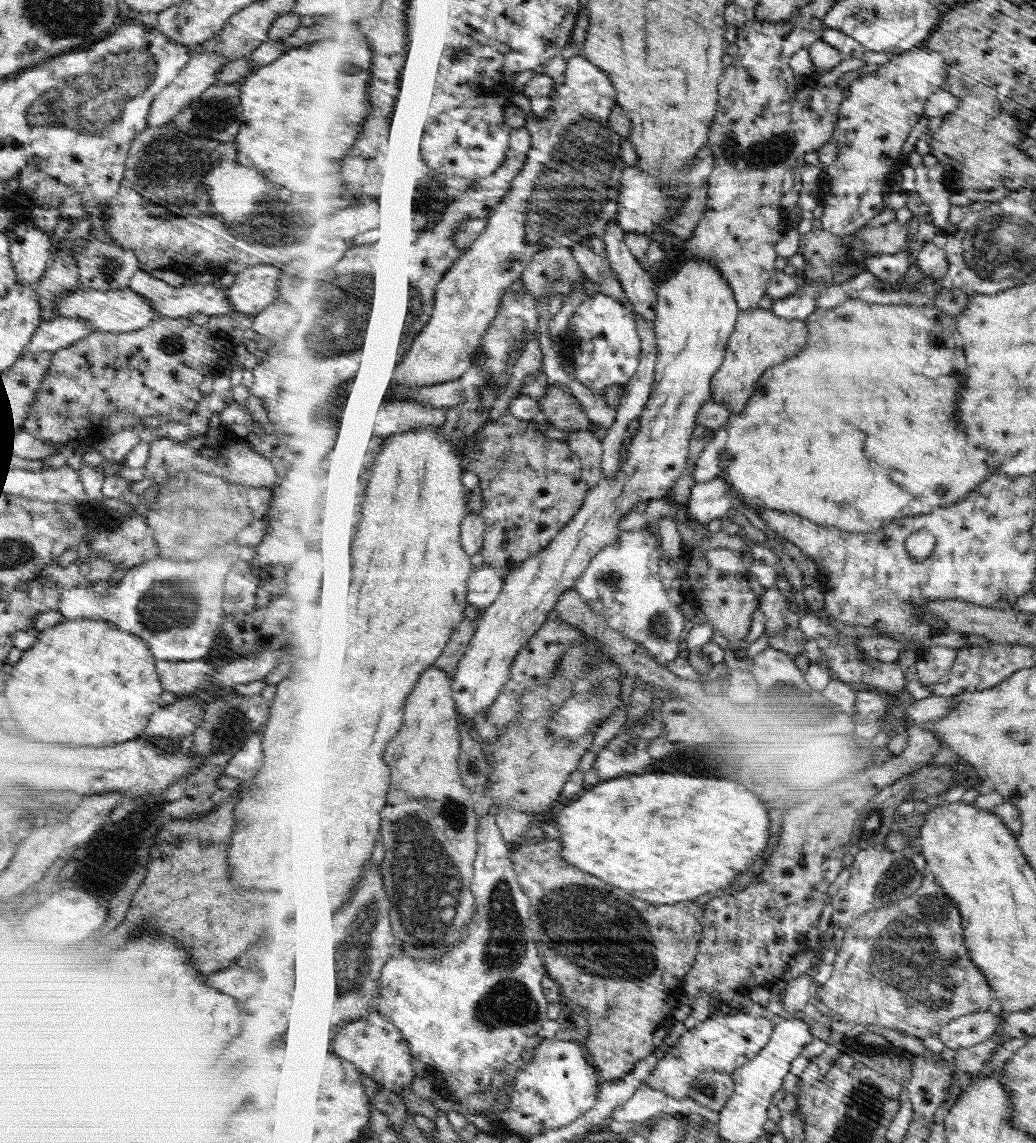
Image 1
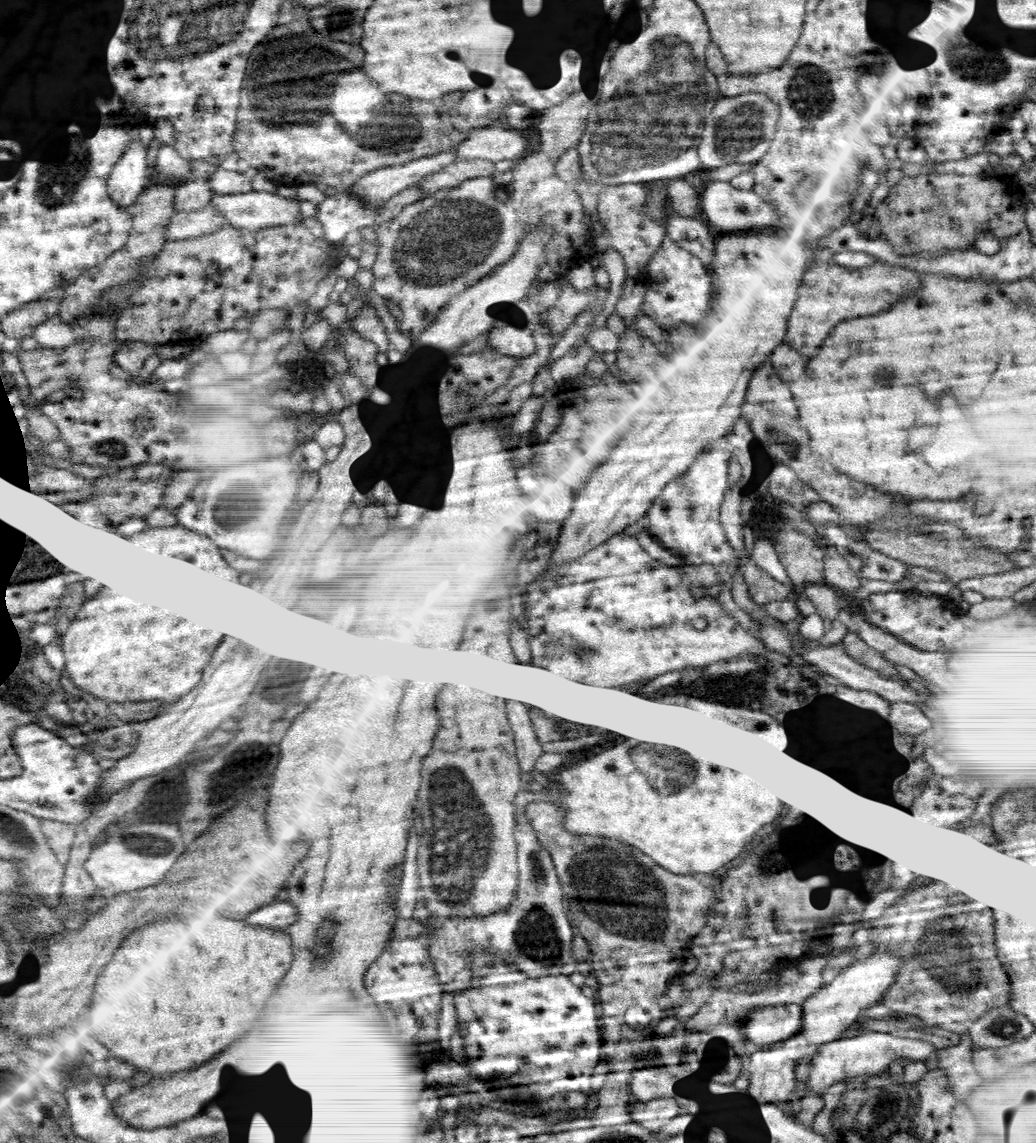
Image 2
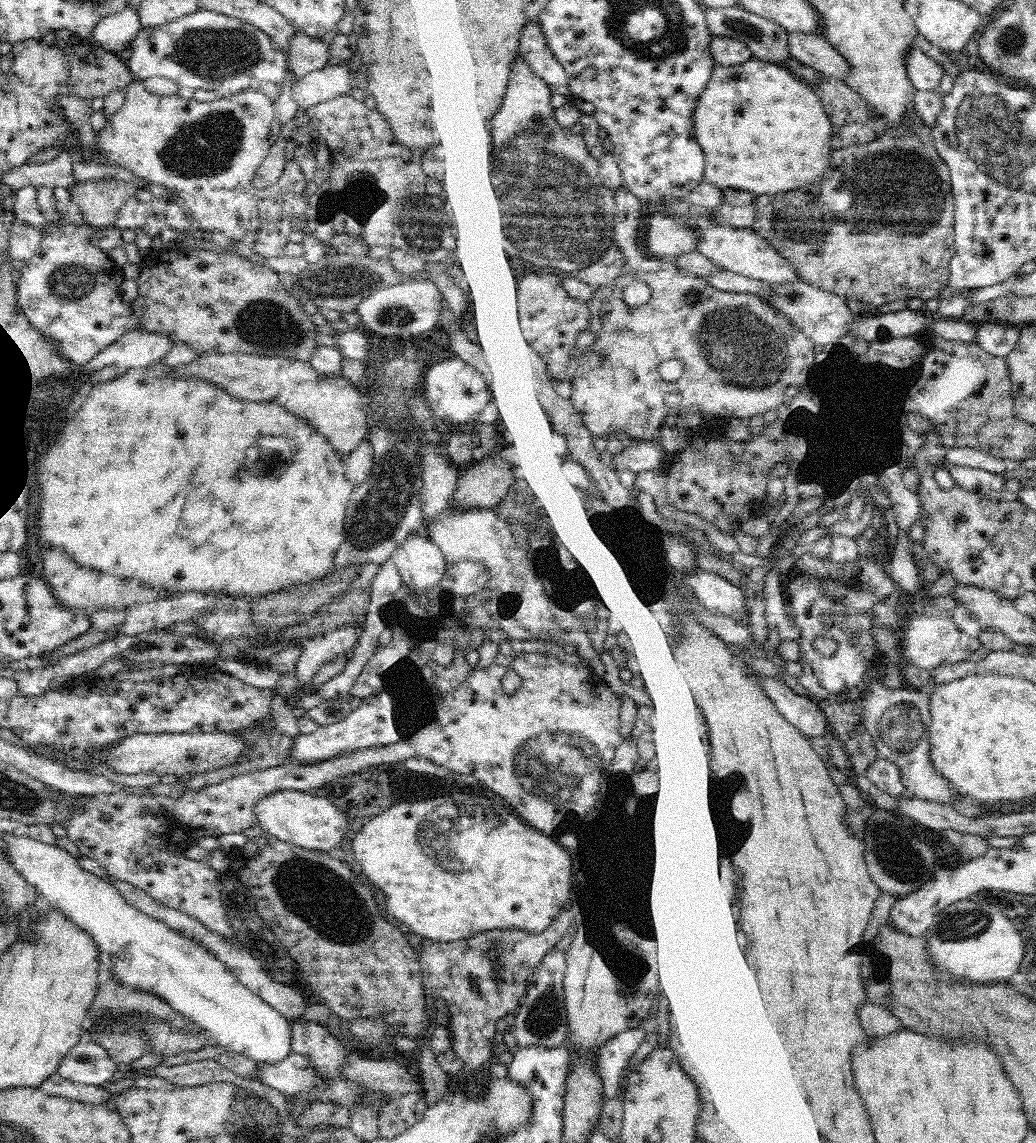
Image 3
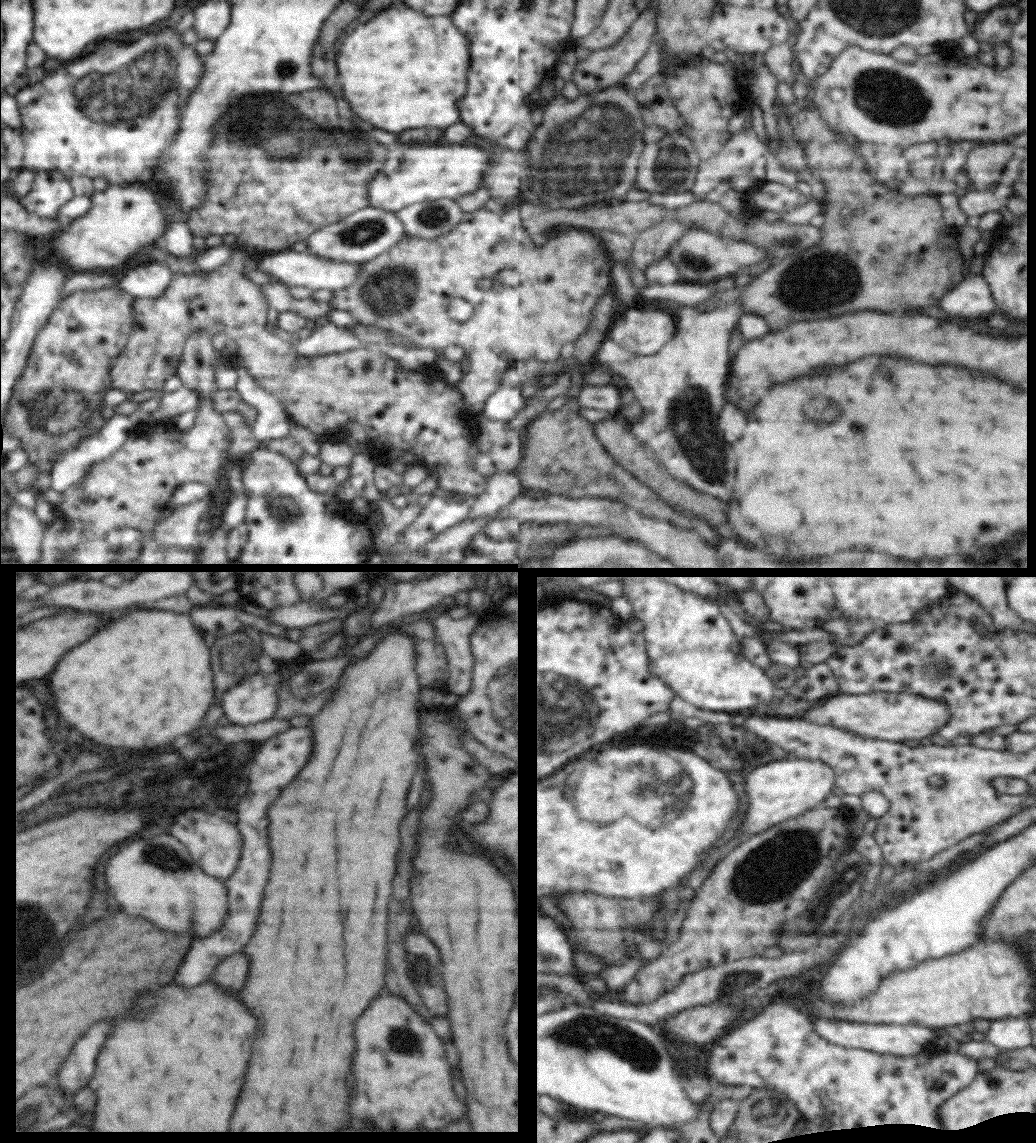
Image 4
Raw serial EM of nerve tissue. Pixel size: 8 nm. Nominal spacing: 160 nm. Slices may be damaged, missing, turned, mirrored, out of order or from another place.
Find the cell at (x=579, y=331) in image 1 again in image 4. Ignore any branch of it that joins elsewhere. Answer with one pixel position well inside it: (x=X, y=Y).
(x=640, y=331)

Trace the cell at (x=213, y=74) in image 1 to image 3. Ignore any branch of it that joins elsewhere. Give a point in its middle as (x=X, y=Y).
(x=815, y=52)

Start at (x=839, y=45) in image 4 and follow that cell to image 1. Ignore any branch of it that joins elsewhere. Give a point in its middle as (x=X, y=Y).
(x=874, y=15)

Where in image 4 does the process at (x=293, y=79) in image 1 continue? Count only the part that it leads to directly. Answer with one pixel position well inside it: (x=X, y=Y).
(x=404, y=71)

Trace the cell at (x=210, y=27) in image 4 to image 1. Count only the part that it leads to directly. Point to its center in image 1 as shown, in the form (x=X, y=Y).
(x=206, y=11)

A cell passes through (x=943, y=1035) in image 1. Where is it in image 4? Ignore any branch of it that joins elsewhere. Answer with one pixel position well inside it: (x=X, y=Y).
(x=1009, y=1033)

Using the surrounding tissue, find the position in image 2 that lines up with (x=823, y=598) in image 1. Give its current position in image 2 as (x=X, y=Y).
(x=882, y=547)

